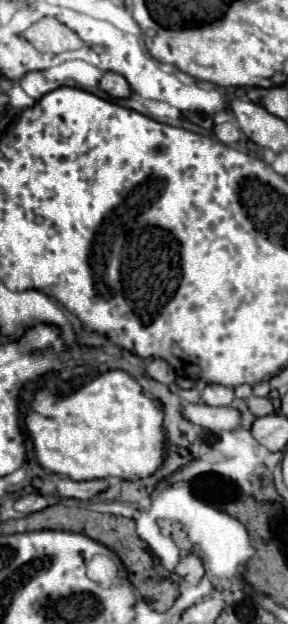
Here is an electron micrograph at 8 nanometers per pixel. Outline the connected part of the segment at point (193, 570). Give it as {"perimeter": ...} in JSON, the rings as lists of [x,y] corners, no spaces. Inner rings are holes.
{"perimeter":[[[188,552],[188,554],[182,556],[180,562],[176,564],[176,574],[178,574],[182,580],[186,580],[186,582],[196,584],[196,582],[200,582],[200,578],[204,576],[204,564],[202,564],[202,560],[200,560],[196,554]]]}

